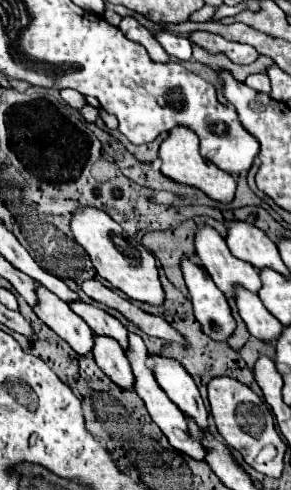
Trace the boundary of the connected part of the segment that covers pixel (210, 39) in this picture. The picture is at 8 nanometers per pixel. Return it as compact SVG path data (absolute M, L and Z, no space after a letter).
M193 31L193 33L189 33L187 39L191 43L195 43L195 45L203 47L209 53L223 53L223 55L227 55L227 39L223 39L219 35L205 33L205 31Z

